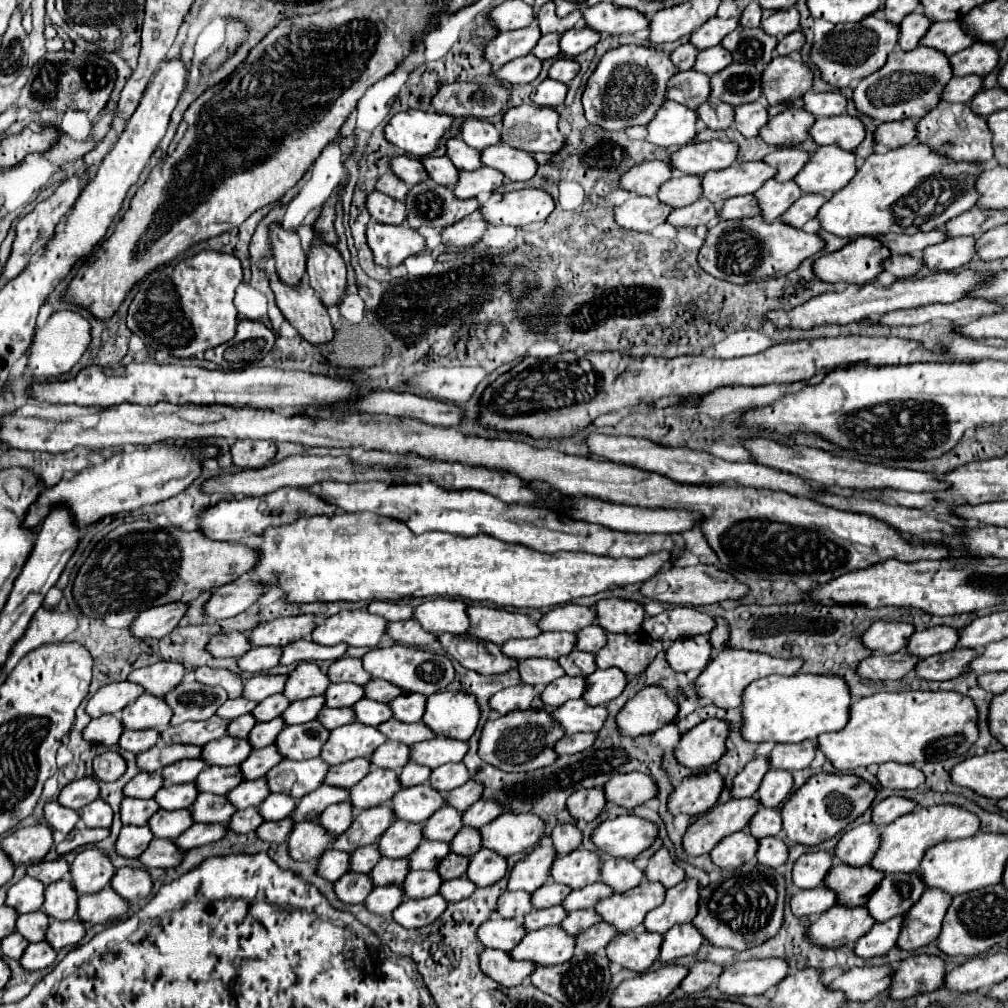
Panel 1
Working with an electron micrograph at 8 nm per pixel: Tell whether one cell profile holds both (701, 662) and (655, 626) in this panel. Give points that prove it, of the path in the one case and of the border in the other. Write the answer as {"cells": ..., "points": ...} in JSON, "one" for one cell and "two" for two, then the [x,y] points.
{"cells":"two","points":[[665,647],[668,647],[671,643],[673,643],[673,641],[676,641],[677,639],[684,639],[685,637],[692,637],[700,634],[709,636]]}

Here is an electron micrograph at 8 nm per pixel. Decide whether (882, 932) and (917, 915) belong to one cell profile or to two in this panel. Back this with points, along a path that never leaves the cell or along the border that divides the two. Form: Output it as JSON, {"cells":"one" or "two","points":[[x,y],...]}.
{"cells":"two","points":[[897,946],[897,941],[899,940],[899,937],[901,936],[904,927],[906,915]]}

